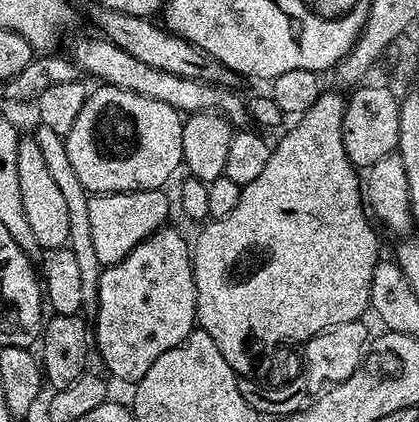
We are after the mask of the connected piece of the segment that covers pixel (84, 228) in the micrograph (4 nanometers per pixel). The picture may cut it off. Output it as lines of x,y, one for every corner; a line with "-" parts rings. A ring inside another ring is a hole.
39,125
37,129
38,131
33,131
32,137
36,140
36,144
40,144
40,152
46,161
48,173
52,175
53,182
59,186
68,207
68,236
70,237
68,248
72,256
76,256
76,264
80,268
80,285
84,287
82,310
87,315
94,316
98,312
98,281
104,268
100,260
96,260
96,247
92,245
92,223
88,221
88,204
91,195
84,188
84,184
80,184
80,176
68,156
65,137
52,132
52,128
47,126

